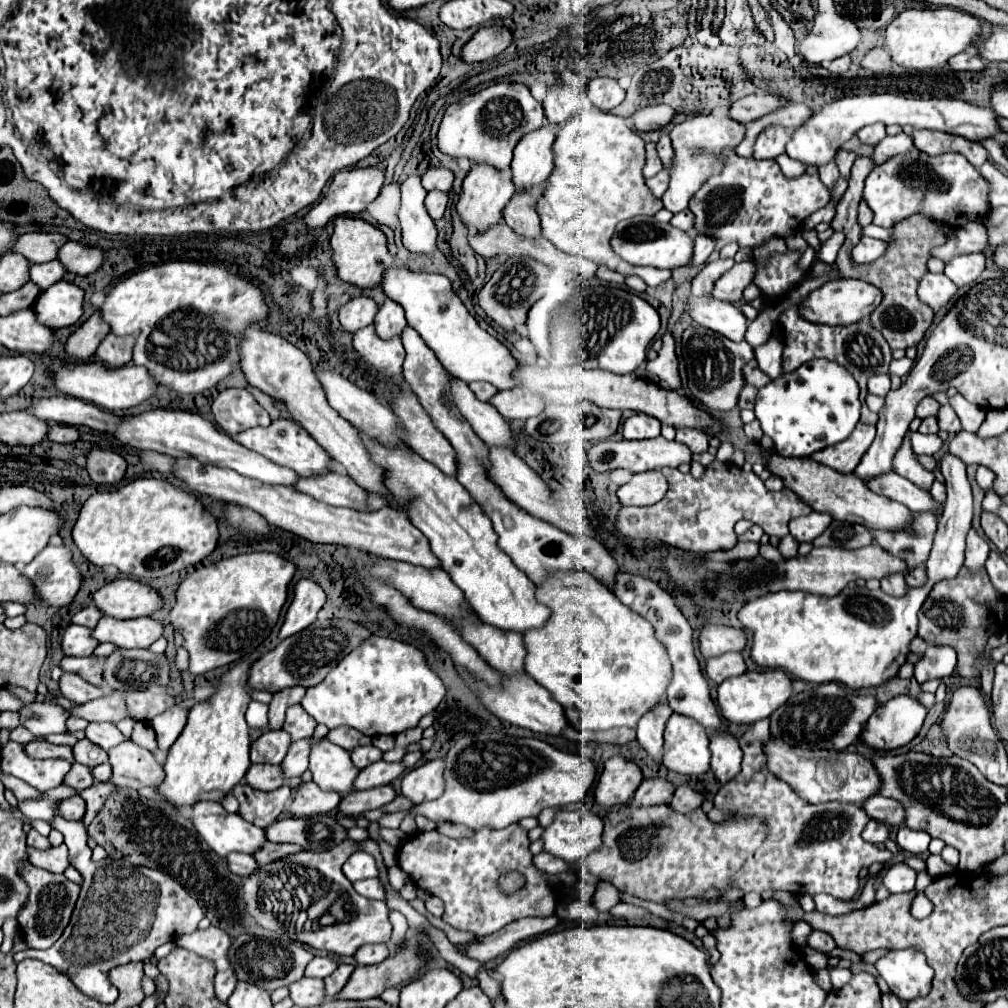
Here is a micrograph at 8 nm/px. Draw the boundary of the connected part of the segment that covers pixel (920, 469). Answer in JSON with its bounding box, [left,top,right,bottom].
[893,433,935,491]

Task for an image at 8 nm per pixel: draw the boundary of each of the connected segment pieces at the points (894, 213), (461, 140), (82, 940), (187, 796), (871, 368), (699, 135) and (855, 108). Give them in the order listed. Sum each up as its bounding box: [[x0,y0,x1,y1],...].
[[865,149,991,229],[437,83,543,171],[13,809,205,1003],[157,663,251,807],[779,305,893,423],[663,115,745,213],[787,95,1001,167]]

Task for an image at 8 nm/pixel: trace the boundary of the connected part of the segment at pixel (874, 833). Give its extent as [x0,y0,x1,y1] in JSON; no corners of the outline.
[863,819,889,843]

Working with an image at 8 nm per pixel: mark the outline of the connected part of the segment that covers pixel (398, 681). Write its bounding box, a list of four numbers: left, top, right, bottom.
[301,635,443,735]

